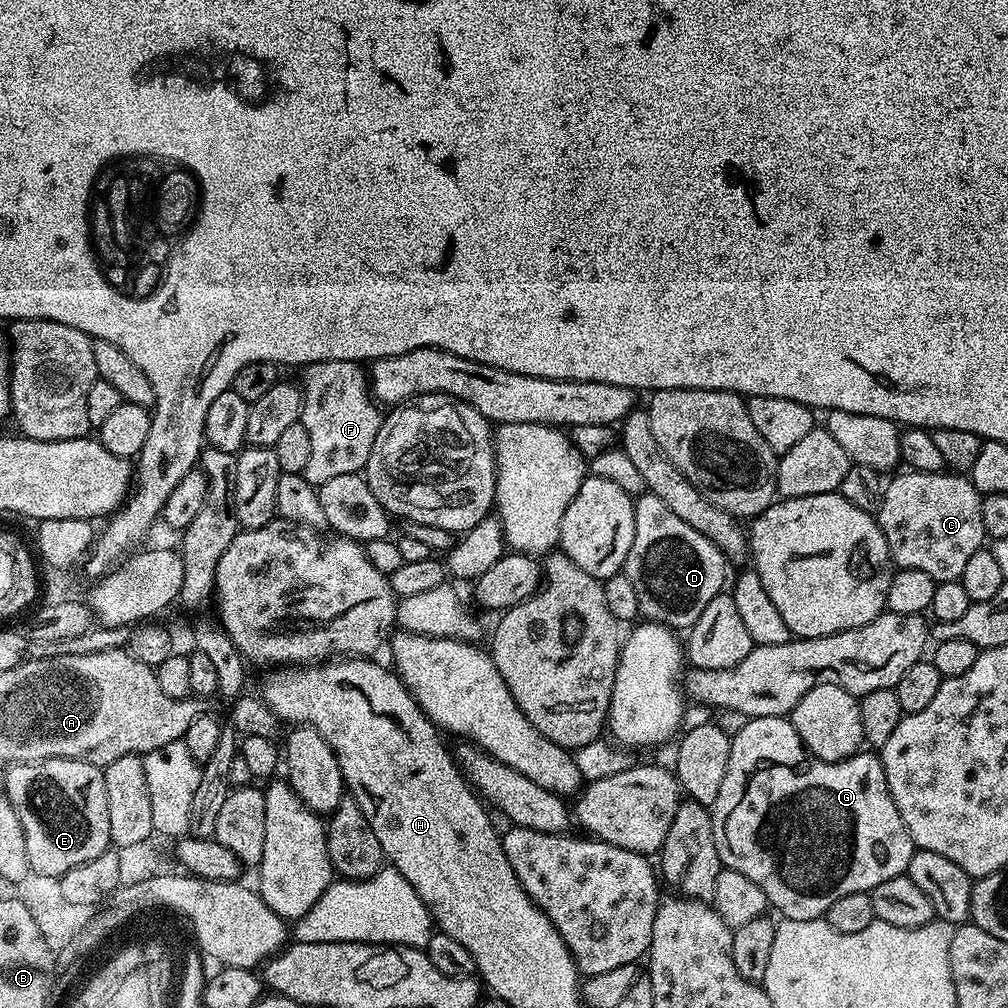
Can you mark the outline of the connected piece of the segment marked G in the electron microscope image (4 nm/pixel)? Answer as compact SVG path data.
M782 716L751 717L746 722L746 726L738 731L736 736L731 737L731 742L732 749L730 750L730 762L726 766L726 778L722 778L722 790L718 790L718 798L710 806L714 846L718 846L718 858L721 865L730 870L738 870L738 874L746 874L746 878L750 878L750 882L756 883L762 890L762 894L766 894L769 905L781 912L779 915L783 919L819 920L838 898L859 892L871 893L874 886L907 873L914 845L902 822L902 814L898 814L898 806L894 806L894 798L888 789L884 765L880 763L879 755L868 750L861 750L848 760L827 764L817 756L810 755L808 749L798 738L791 719Z

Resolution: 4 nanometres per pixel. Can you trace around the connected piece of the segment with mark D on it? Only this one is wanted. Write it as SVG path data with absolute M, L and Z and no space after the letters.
M645 494L635 501L635 506L634 542L622 574L630 578L638 594L640 616L645 621L687 630L706 610L706 602L725 591L724 555L710 538L694 530L694 526L686 526L658 497Z

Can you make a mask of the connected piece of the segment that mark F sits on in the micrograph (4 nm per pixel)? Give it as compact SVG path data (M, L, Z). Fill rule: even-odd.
M323 360L320 364L307 365L303 372L304 377L298 381L300 394L298 423L306 426L310 434L310 462L306 462L302 475L309 483L319 486L330 478L338 478L338 474L360 472L367 465L370 450L374 450L374 438L378 438L382 411L380 412L379 408L381 405L374 399L370 376L363 363L355 360Z

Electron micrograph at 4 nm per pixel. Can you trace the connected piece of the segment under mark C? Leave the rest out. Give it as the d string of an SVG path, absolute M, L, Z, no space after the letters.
M904 470L884 486L878 513L880 529L888 543L888 553L897 569L909 568L930 574L937 582L959 580L970 554L985 547L981 493L964 474Z

